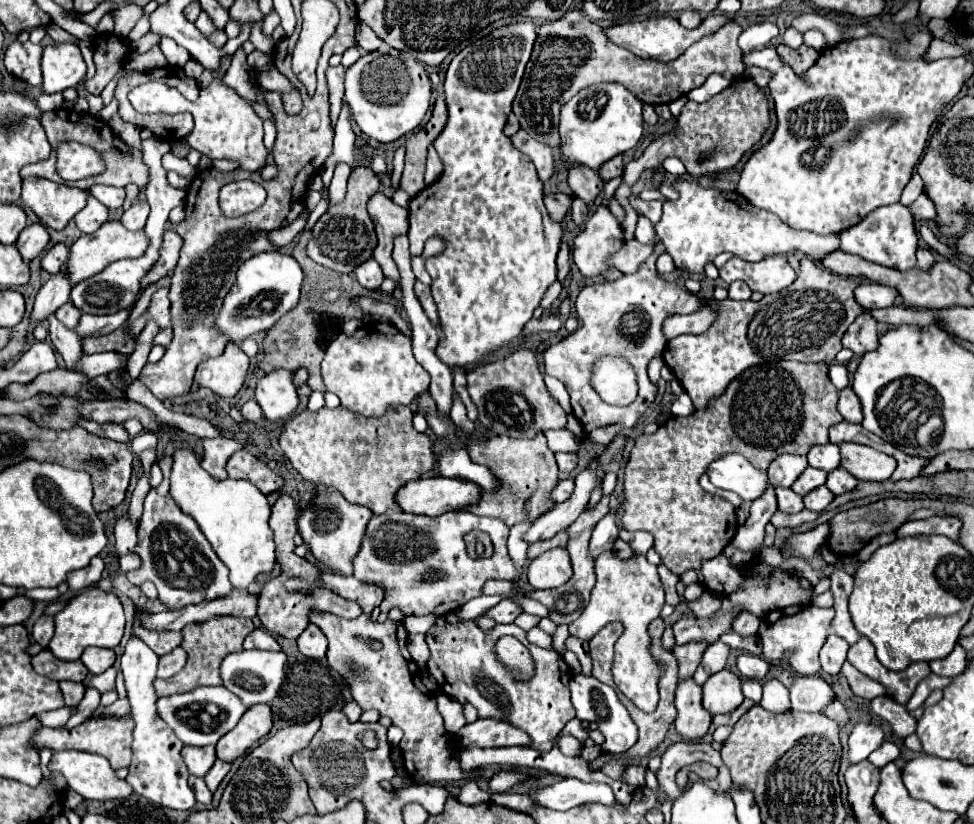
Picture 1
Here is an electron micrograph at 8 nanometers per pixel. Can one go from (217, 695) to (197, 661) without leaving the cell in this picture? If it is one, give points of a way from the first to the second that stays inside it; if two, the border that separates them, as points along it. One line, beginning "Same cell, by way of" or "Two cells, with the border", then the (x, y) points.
Two cells, with the border (159, 697), (168, 697), (176, 694), (183, 694), (184, 692), (190, 692), (190, 690), (195, 690), (199, 687), (219, 686), (222, 684)

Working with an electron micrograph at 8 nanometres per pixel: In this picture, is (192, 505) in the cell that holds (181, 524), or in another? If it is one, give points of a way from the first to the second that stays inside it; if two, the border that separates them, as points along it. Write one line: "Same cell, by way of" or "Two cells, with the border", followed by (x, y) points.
Two cells, with the border (171, 472), (169, 477), (169, 493), (172, 495), (174, 502), (180, 507), (180, 510), (196, 521), (202, 534), (210, 543), (212, 550)

